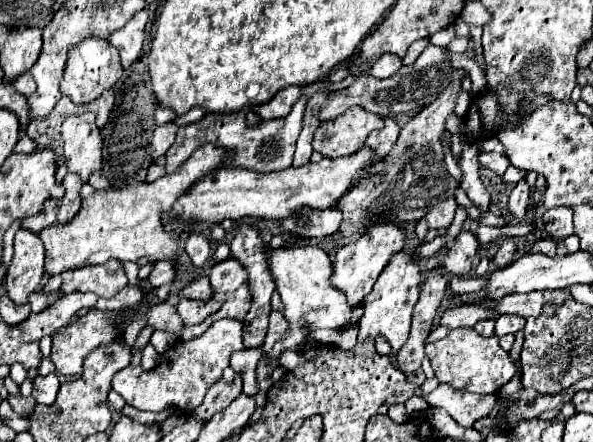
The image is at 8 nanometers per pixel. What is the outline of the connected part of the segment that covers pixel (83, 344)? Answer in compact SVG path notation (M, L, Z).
M90 310L84 318L74 320L70 326L58 330L58 334L52 336L52 362L56 366L56 372L60 372L62 376L78 376L82 374L82 360L86 358L86 354L106 342L112 342L114 338L118 338L116 334L116 322L118 322L118 312L106 314L100 310Z

